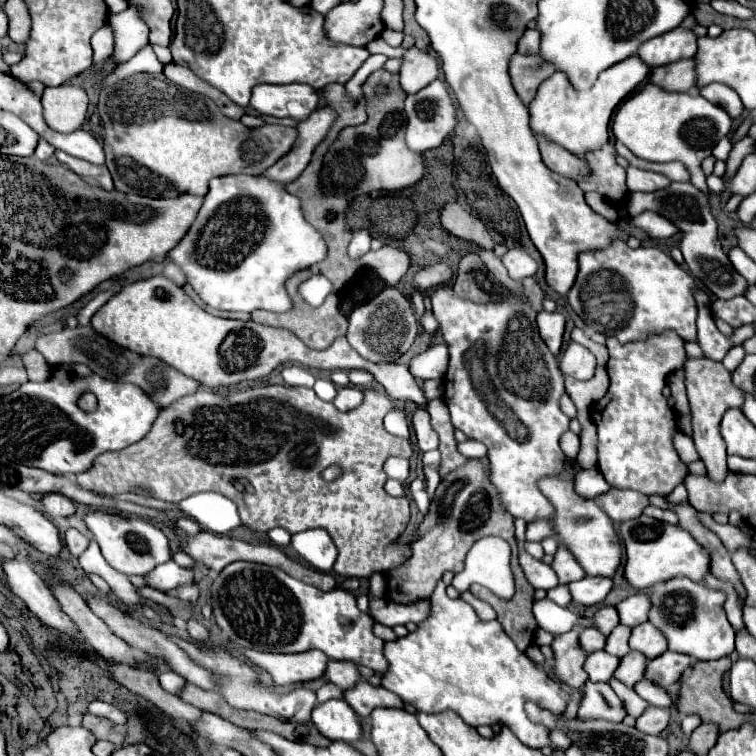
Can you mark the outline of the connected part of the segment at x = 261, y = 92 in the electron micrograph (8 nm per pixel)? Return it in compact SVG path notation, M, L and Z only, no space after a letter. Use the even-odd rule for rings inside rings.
M255 85L249 105L259 115L301 121L317 109L319 101L319 93L309 85Z

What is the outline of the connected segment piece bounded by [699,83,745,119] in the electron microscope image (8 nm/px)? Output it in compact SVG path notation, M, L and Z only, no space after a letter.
M711 83L709 87L699 89L699 95L703 95L707 101L719 105L721 109L725 109L727 115L731 115L731 119L739 119L743 115L743 111L745 111L739 95L731 87L727 87L727 85Z

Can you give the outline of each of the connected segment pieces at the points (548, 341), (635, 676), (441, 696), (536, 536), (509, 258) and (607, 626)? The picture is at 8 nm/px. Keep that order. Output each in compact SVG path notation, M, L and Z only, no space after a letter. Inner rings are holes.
M541 311L537 315L537 327L539 327L539 335L545 341L545 345L549 347L549 351L553 355L559 353L561 343L563 343L563 331L565 331L565 315L563 313L547 313Z
M629 653L625 657L621 657L619 667L613 673L613 679L621 681L625 687L633 687L637 681L643 679L643 667L645 667L647 659L643 659L643 655L639 653Z
M439 581L433 595L431 595L431 611L425 621L417 623L413 633L399 637L391 643L385 643L385 657L389 661L389 671L381 677L381 685L403 699L403 703L413 705L415 711L421 713L441 713L441 711L455 711L467 725L507 725L511 731L529 747L545 747L549 743L547 727L539 727L527 719L523 709L525 701L535 701L539 707L563 713L565 701L559 697L561 685L547 677L543 667L533 663L525 653L521 653L515 643L505 635L499 621L483 621L475 613L475 609L465 603L463 599L449 599L445 593L445 583Z
M537 519L537 521L531 521L527 523L527 541L541 541L545 537L553 537L553 527L549 521L545 519Z
M509 249L503 257L503 265L509 271L513 281L521 281L525 277L533 277L537 271L537 263L523 249Z
M601 607L593 617L593 625L599 631L603 631L603 635L609 635L617 623L619 623L619 615L613 607Z

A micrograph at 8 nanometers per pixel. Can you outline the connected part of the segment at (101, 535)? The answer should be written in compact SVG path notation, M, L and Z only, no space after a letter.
M95 511L95 513L87 513L85 515L85 523L87 523L89 531L93 533L95 541L99 543L105 561L113 569L121 571L123 575L147 575L157 565L161 565L161 563L171 559L169 539L151 521L145 521L145 519L125 519L125 517L119 517L119 515Z

